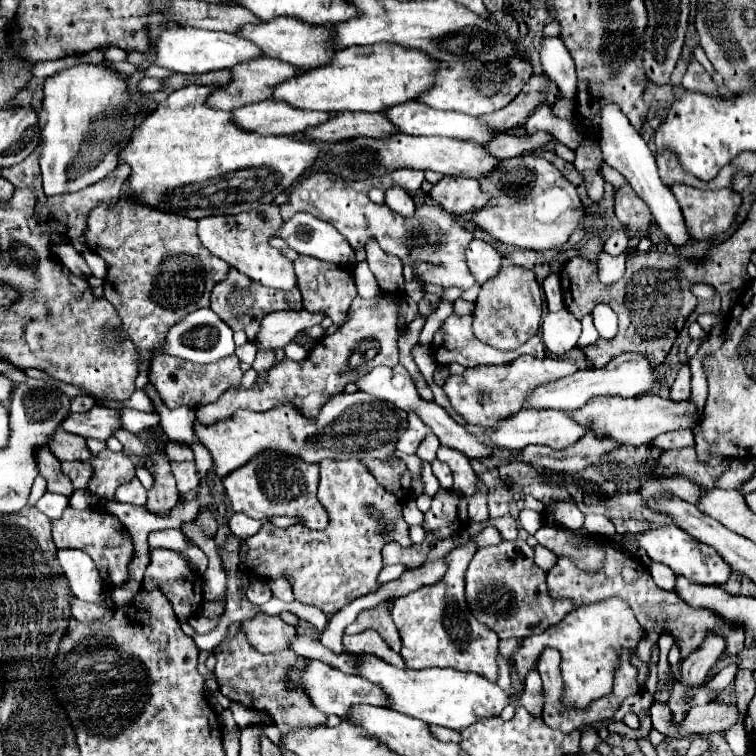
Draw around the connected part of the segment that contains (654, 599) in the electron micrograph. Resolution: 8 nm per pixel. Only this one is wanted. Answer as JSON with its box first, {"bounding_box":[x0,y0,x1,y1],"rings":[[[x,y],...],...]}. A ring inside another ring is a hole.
{"bounding_box":[547,542,745,662],"rings":[[[602,542],[602,544],[605,548],[605,566],[595,574],[588,574],[579,568],[571,568],[571,564],[567,564],[567,560],[557,562],[557,566],[547,573],[547,586],[551,596],[575,600],[575,607],[599,602],[599,600],[605,600],[611,596],[619,596],[619,598],[627,600],[629,606],[633,608],[639,624],[645,624],[645,628],[647,628],[647,638],[637,648],[637,656],[645,662],[649,662],[651,648],[663,630],[669,630],[675,636],[675,642],[681,648],[681,658],[689,656],[693,652],[693,648],[697,648],[703,642],[703,636],[707,636],[707,632],[719,632],[719,636],[723,636],[727,640],[727,648],[725,648],[727,654],[737,656],[743,650],[745,632],[741,628],[737,630],[733,624],[721,620],[709,608],[693,608],[685,600],[681,600],[675,592],[661,590],[653,582],[647,568],[637,558],[633,558],[633,562],[631,562],[629,554],[625,550],[615,550],[609,546],[609,543]]]}

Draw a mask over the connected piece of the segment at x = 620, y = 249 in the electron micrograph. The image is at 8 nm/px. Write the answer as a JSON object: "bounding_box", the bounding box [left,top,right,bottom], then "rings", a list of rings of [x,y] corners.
{"bounding_box":[603,230,629,256],"rings":[[[623,230],[613,232],[613,234],[607,238],[603,250],[605,250],[607,254],[611,254],[611,256],[619,256],[619,254],[623,254],[623,252],[627,250],[627,240],[629,240],[629,236],[627,236]]]}

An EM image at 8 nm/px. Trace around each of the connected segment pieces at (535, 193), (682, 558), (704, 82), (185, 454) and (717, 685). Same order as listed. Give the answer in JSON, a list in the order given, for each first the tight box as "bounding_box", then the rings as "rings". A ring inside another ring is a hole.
[{"bounding_box":[473,154,607,250],"rings":[[[527,154],[503,160],[495,174],[479,182],[483,192],[491,196],[491,202],[489,208],[481,208],[473,214],[473,222],[499,244],[527,250],[553,250],[561,248],[579,228],[585,232],[603,232],[607,228],[605,216],[589,212],[573,184],[543,158]]]},{"bounding_box":[633,524,731,586],"rings":[[[667,524],[667,526],[655,528],[655,530],[637,534],[637,536],[633,536],[633,542],[637,542],[639,548],[645,548],[653,562],[669,566],[675,576],[685,576],[689,582],[695,582],[695,584],[719,586],[731,574],[731,568],[723,562],[723,558],[711,546],[697,542],[689,534],[685,534],[677,524]]]},{"bounding_box":[681,58,717,94],"rings":[[[695,58],[689,60],[687,72],[685,72],[681,84],[683,84],[683,88],[687,88],[687,90],[697,90],[697,92],[707,92],[707,94],[717,94],[715,82],[711,80],[711,76],[705,72],[705,68],[703,68]]]},{"bounding_box":[165,442,193,462],"rings":[[[169,442],[165,452],[167,452],[169,460],[175,460],[175,462],[191,462],[193,460],[193,450],[189,450],[187,446],[177,446],[175,442]]]},{"bounding_box":[706,663,739,691],"rings":[[[731,663],[724,668],[721,668],[716,676],[711,681],[707,682],[706,687],[716,691],[726,689],[734,680],[738,667],[739,664]]]}]

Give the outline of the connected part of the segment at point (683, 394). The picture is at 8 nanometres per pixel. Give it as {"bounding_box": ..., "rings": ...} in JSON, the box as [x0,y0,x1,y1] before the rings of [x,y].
{"bounding_box":[669,362,691,402],"rings":[[[683,362],[679,374],[677,374],[677,380],[673,382],[673,386],[669,388],[669,398],[675,400],[675,402],[681,402],[681,400],[689,400],[691,396],[691,388],[689,388],[689,382],[691,382],[691,370],[689,370],[689,362]]]}

